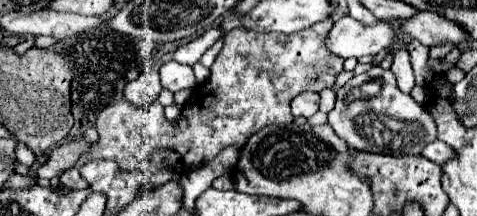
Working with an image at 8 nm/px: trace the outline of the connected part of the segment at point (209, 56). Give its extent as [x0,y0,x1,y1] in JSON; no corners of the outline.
[200,36,224,68]

